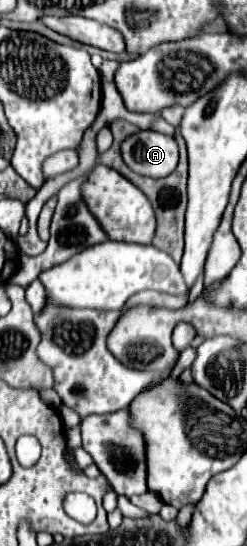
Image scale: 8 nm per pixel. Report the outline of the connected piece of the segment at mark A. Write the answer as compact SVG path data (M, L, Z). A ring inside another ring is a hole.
M139 131L127 137L121 145L123 161L139 175L167 177L179 161L177 141L159 131Z

